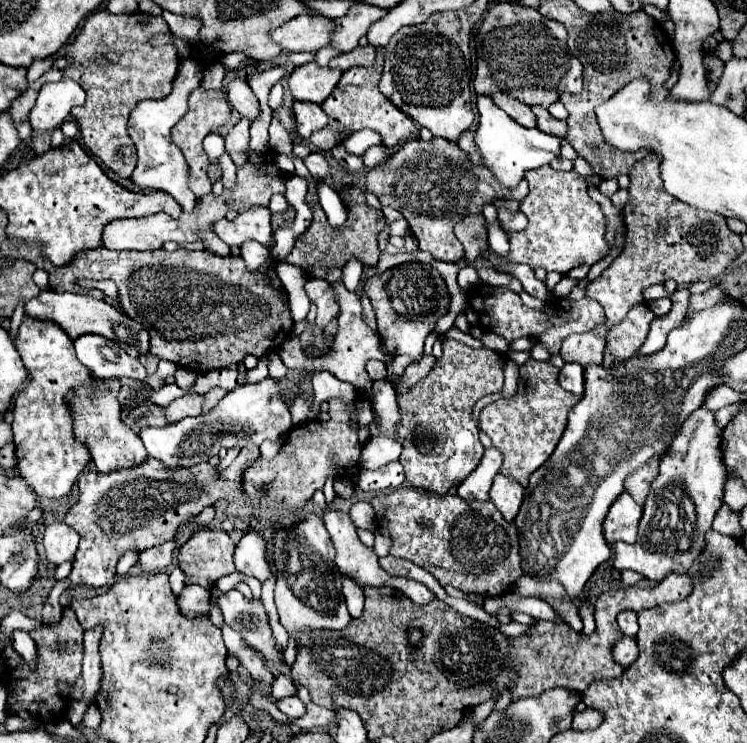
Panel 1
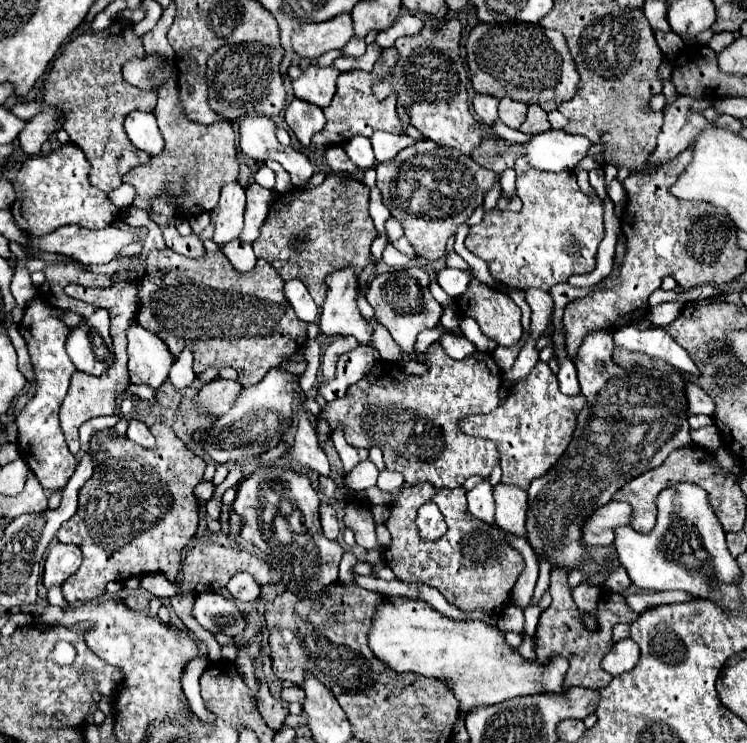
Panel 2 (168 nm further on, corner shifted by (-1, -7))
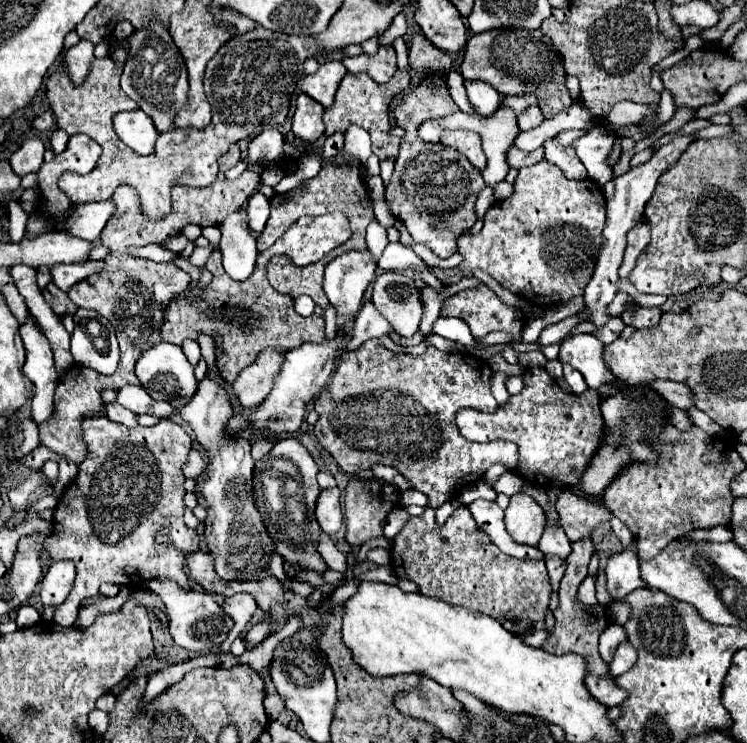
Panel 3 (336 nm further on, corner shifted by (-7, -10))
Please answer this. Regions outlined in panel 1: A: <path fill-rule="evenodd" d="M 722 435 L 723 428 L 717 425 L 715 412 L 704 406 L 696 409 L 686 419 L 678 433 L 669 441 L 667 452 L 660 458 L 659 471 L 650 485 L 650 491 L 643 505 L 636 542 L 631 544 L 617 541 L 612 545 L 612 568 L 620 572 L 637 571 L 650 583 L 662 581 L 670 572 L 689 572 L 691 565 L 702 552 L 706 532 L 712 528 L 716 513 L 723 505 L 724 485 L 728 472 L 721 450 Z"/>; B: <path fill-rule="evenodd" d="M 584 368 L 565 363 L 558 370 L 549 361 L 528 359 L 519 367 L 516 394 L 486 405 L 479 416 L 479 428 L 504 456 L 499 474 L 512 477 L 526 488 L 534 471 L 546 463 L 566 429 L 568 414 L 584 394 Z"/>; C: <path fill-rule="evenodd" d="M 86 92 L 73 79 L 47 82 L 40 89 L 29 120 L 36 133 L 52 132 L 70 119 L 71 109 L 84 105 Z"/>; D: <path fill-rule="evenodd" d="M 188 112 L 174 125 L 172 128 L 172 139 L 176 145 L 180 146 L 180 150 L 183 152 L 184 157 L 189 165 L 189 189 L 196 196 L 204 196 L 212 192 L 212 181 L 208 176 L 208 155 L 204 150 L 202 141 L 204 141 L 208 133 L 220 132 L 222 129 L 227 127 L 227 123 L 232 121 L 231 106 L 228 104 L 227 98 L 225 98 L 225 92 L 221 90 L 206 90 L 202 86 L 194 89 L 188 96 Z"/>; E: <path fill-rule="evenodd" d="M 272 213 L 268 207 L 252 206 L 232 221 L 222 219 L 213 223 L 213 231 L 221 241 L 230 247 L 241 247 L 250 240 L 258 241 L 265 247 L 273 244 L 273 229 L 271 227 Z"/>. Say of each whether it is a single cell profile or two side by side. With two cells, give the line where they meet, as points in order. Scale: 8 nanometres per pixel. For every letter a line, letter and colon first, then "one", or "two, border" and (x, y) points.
A: one
B: two, border (559, 370), (557, 378), (559, 384), (565, 390), (580, 397)
C: one
D: one
E: one

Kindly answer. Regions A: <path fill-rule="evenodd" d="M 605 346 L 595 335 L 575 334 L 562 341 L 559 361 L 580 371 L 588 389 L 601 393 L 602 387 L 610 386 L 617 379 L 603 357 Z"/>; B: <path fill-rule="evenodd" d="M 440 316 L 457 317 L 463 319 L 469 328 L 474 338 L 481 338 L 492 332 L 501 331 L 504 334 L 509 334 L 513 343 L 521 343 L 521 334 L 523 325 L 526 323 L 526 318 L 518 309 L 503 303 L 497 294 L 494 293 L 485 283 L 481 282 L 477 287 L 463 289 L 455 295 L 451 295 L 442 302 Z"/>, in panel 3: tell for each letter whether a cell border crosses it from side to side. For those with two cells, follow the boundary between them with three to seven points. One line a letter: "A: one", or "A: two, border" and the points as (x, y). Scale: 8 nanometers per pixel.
A: one
B: one

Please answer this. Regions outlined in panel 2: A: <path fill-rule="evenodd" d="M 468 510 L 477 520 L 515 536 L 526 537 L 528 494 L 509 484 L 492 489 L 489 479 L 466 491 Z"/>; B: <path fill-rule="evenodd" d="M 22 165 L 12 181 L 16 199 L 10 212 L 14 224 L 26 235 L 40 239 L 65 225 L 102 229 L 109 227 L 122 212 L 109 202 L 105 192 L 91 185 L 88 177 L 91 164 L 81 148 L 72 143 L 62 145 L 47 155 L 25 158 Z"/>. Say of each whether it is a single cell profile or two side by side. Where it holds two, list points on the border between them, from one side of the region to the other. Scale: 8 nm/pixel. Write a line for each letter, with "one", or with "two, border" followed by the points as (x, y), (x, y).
A: two, border (493, 490), (492, 495), (495, 504), (493, 519), (496, 526)
B: one

